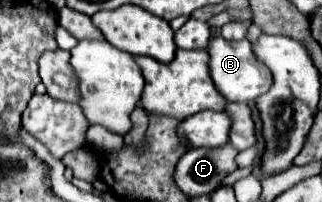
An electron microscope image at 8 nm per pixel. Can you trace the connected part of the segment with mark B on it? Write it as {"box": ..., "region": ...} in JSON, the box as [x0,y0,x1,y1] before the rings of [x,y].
{"box":[208,38,272,102],"region":[[[220,38],[210,40],[208,44],[208,54],[210,54],[210,76],[218,88],[218,92],[228,100],[228,102],[254,102],[258,96],[266,94],[272,86],[272,74],[270,70],[254,58],[252,52],[252,42],[240,40],[240,42],[230,42]]]}

